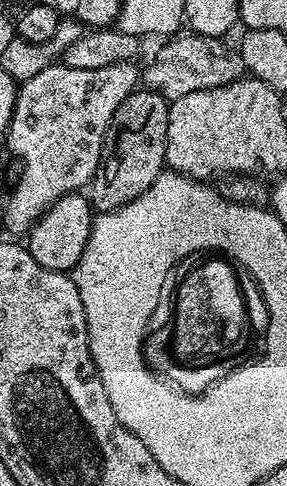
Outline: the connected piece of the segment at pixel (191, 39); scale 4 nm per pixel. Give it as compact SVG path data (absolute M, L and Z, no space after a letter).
M185 31L168 38L153 57L153 61L141 73L142 84L159 93L168 102L193 91L209 90L225 86L244 76L244 60L236 46L225 44L222 38L207 37Z

